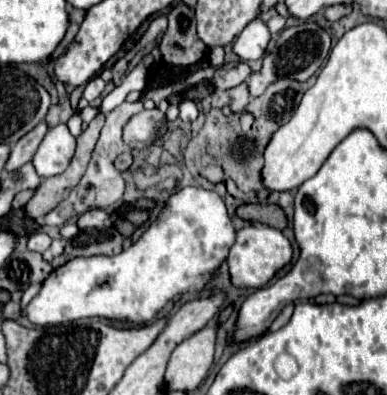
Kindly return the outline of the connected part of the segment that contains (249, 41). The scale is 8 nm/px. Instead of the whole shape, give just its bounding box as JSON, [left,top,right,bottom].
[233,19,271,61]

